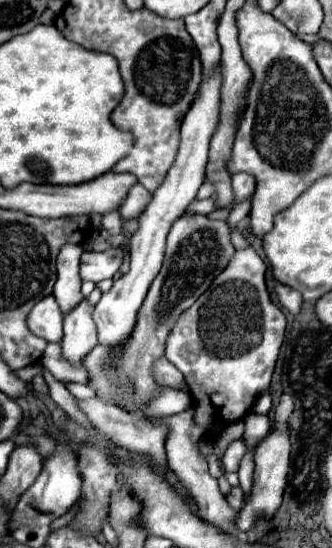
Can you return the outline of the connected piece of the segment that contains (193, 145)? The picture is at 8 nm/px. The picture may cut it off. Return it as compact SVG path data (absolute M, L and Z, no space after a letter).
M217 69L211 79L201 87L199 97L191 105L191 111L187 111L183 125L181 125L181 143L179 153L169 169L163 185L153 193L151 203L147 205L145 213L139 217L139 231L131 237L131 269L121 279L113 283L113 287L103 293L101 301L95 307L95 323L99 331L99 343L105 347L121 345L129 335L131 327L135 327L137 311L149 291L151 281L159 273L159 267L163 263L165 253L165 237L171 229L171 223L179 215L183 215L185 207L195 199L201 183L205 181L205 165L207 165L207 153L209 153L209 141L215 133L215 127L219 123L219 95L221 95L221 71Z

